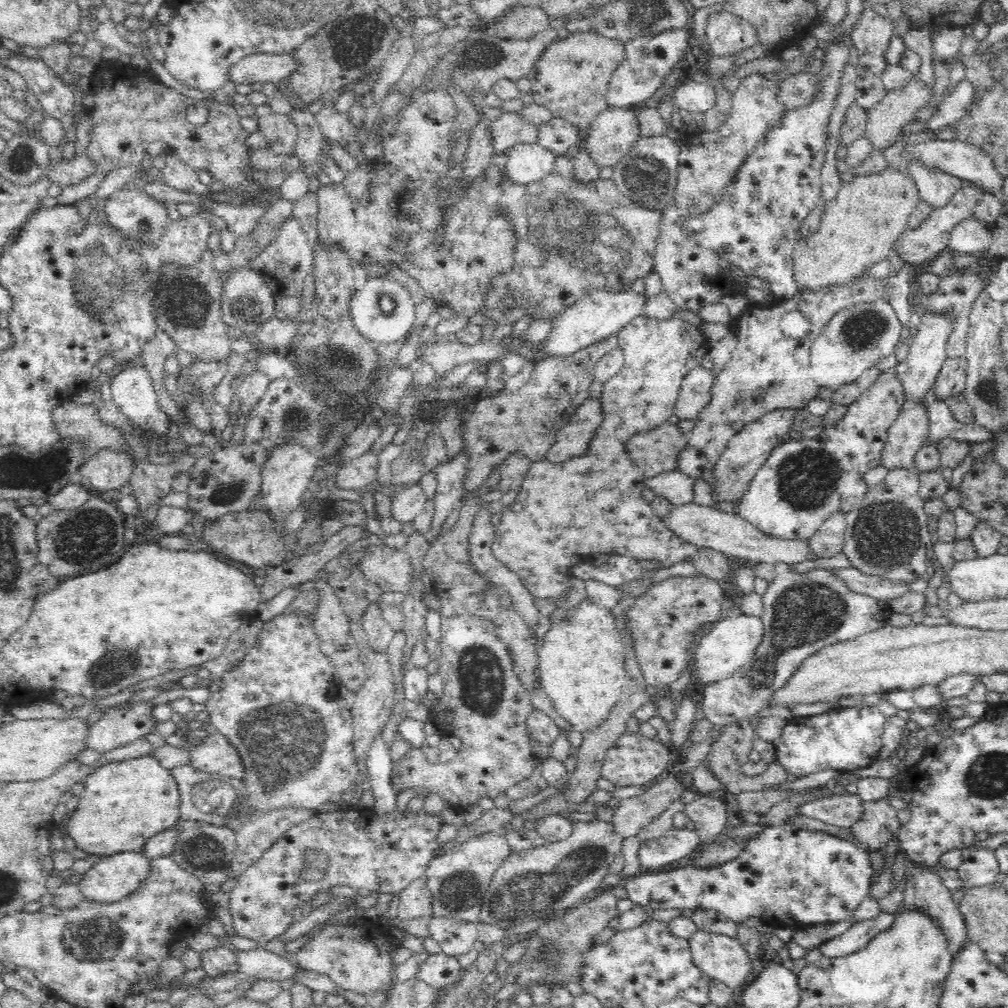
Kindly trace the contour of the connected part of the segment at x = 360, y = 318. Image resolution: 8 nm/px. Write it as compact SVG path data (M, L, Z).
M385 277L368 278L361 290L356 290L350 304L350 314L356 323L356 328L368 339L377 344L390 344L409 333L416 320L412 294L406 285L385 280Z

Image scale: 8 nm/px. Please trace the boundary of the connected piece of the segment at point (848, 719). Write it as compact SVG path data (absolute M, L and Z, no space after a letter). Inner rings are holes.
M876 706L840 707L814 716L793 717L772 741L775 760L788 774L797 777L829 768L839 771L866 768L883 747L885 718Z

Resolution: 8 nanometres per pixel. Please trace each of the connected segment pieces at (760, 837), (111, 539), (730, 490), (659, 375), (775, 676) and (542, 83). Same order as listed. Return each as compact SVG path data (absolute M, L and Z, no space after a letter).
M782 823L781 825L768 825L764 826L764 830L759 834L756 834L754 838L746 840L746 844L742 846L738 856L730 859L728 862L716 866L716 868L693 868L693 866L686 866L678 869L674 869L670 872L660 873L644 873L637 874L633 877L627 878L625 888L627 890L629 898L640 905L643 908L690 908L690 910L703 910L704 912L715 912L721 914L728 920L736 923L748 920L749 917L758 916L768 925L782 925L788 924L788 926L794 926L794 922L802 922L804 924L820 924L831 923L836 921L844 921L845 918L854 912L854 909L862 902L868 894L870 885L872 884L874 876L874 866L872 866L872 860L870 859L869 851L862 848L859 844L854 844L844 838L839 838L834 835L825 833L824 831L810 831L804 828L796 828L794 824Z
M90 492L90 497L82 501L81 506L53 509L40 522L35 522L34 535L38 545L36 557L40 564L56 576L74 576L80 572L102 570L102 566L110 566L110 562L118 562L118 558L126 554L129 543L124 539L124 532L130 523L115 502L107 501L99 493Z
M794 410L770 411L763 414L757 421L744 425L730 437L726 448L718 457L718 460L715 460L712 468L710 492L713 508L722 506L722 504L737 505L746 496L750 482L752 482L758 470L762 468L774 447L787 438L794 414L796 414Z
M674 313L672 317L668 318L650 318L643 315L642 317L634 318L630 324L623 326L616 335L619 342L618 347L623 353L623 365L614 376L611 376L606 382L603 382L599 397L601 419L598 426L594 429L594 432L590 435L590 440L587 442L586 448L579 455L571 456L562 462L552 462L546 458L531 461L526 476L517 491L516 499L508 507L505 507L500 511L500 524L495 528L495 542L493 543L494 557L518 576L522 586L526 588L526 591L528 591L528 594L530 594L532 599L554 600L558 605L556 606L556 609L566 609L568 596L570 596L570 590L572 590L569 581L571 572L577 563L577 559L582 556L594 555L595 553L608 553L610 555L622 554L623 556L630 556L631 558L638 558L639 560L646 561L654 569L659 570L663 568L672 568L672 566L676 566L676 564L696 563L697 561L700 561L701 555L706 550L696 544L677 539L675 535L668 530L668 527L661 523L661 518L656 514L651 503L646 502L646 500L642 498L646 473L643 472L640 465L630 457L630 453L626 450L626 444L628 444L636 434L656 428L656 426L661 422L666 421L667 418L673 414L673 408L679 395L682 377L686 374L687 370L700 365L701 360L704 357L704 350L706 350L706 348L702 348L702 344L705 342L702 329L698 327L698 322L687 322L686 318L678 317L678 313Z
M774 562L774 571L777 578L769 582L768 590L763 595L764 614L761 616L763 633L755 653L749 660L728 678L712 682L699 691L702 693L702 712L711 723L720 723L725 726L734 719L755 716L763 708L769 696L798 668L803 658L810 653L820 650L833 642L843 641L876 630L887 622L892 610L886 601L876 601L874 598L862 594L852 593L836 577L830 577L828 570L813 570L807 574L792 572L786 562Z
M596 28L584 30L584 32L573 32L566 38L558 39L548 46L527 77L531 81L535 103L545 106L556 117L568 119L583 136L586 136L598 114L602 114L608 108L606 92L616 70L624 63L625 55L626 46L622 39L608 37Z

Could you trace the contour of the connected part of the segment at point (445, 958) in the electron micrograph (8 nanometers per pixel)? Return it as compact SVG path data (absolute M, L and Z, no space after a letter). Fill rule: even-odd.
M444 951L431 954L420 966L416 976L434 987L443 989L461 978L462 970L457 957Z

